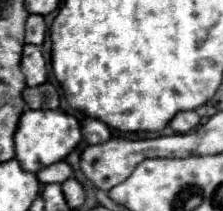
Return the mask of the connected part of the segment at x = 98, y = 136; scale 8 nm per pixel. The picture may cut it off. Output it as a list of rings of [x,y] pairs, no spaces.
[[[84,118],[82,120],[82,136],[88,144],[100,144],[110,138],[110,128],[106,124],[102,124],[100,120]]]

